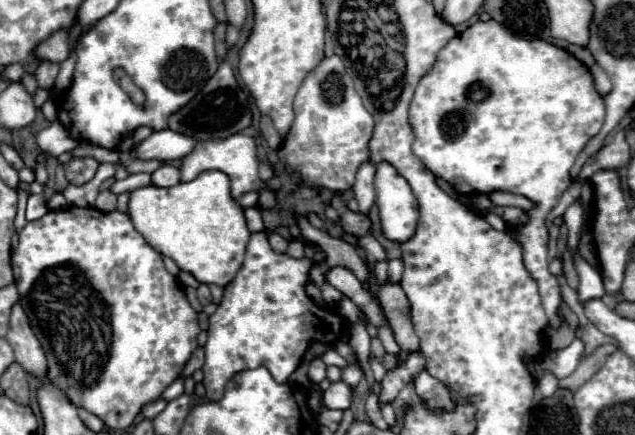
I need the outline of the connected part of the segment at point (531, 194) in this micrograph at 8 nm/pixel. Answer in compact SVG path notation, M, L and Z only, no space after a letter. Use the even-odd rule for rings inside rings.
M489 20L489 22L477 22L473 26L469 26L463 34L457 34L437 56L437 64L431 68L431 72L427 76L421 78L417 90L415 90L415 98L411 102L411 108L409 108L409 120L411 120L411 126L413 126L413 132L415 132L415 140L413 140L413 154L437 176L437 178L443 178L447 180L459 194L489 194L493 190L503 190L503 192L513 192L513 194L521 194L525 198L529 198L533 202L533 208L527 210L528 222L523 226L508 226L507 231L513 235L515 242L521 246L523 250L523 264L527 268L527 272L531 274L531 278L537 282L539 286L539 294L541 294L541 300L543 300L543 308L545 308L545 314L549 318L549 324L553 328L559 326L559 304L561 304L561 292L559 292L559 282L557 278L549 272L549 260L547 260L547 248L549 248L549 232L545 220L549 216L549 212L557 206L561 194L569 188L571 184L571 176L569 176L569 170L577 158L577 154L585 148L585 144L601 130L603 122L605 122L605 106L603 106L603 98L597 94L597 90L593 88L593 78L591 78L591 72L589 68L579 62L573 54L569 54L567 50L563 48L557 48L549 42L541 38L523 38L516 34L514 31L505 28L503 24L495 22L495 20Z

